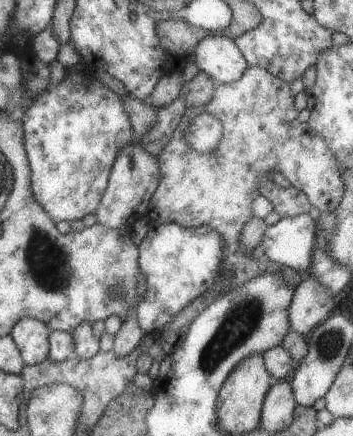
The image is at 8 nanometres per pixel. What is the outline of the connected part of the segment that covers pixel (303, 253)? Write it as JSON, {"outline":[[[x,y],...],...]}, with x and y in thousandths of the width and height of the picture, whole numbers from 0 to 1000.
{"outline":[[[867,489],[799,498],[785,511],[754,521],[734,562],[742,567],[742,592],[864,631],[892,567],[892,507]]]}

